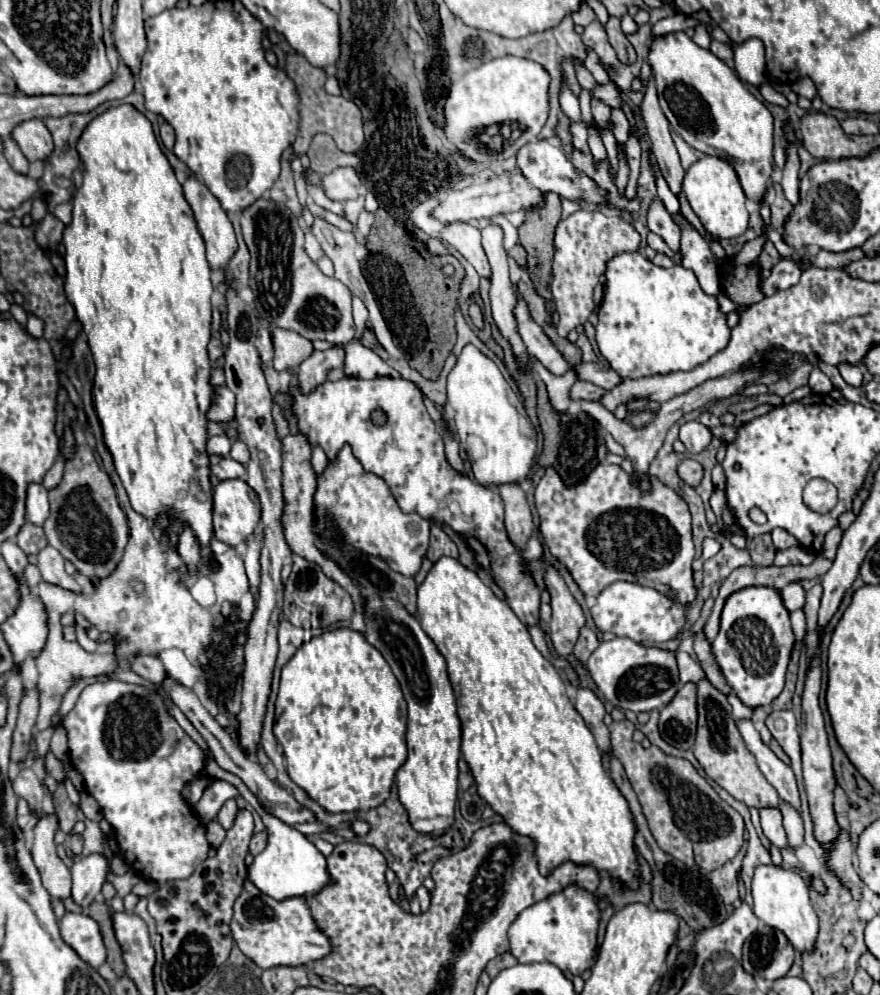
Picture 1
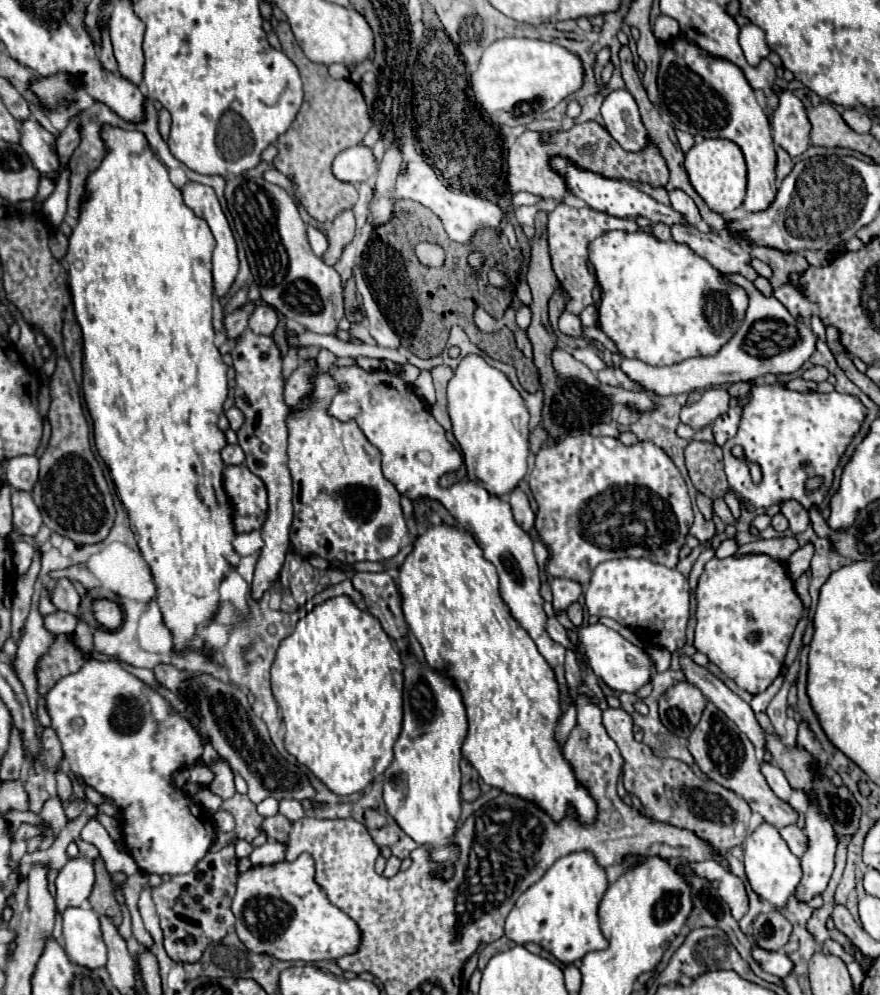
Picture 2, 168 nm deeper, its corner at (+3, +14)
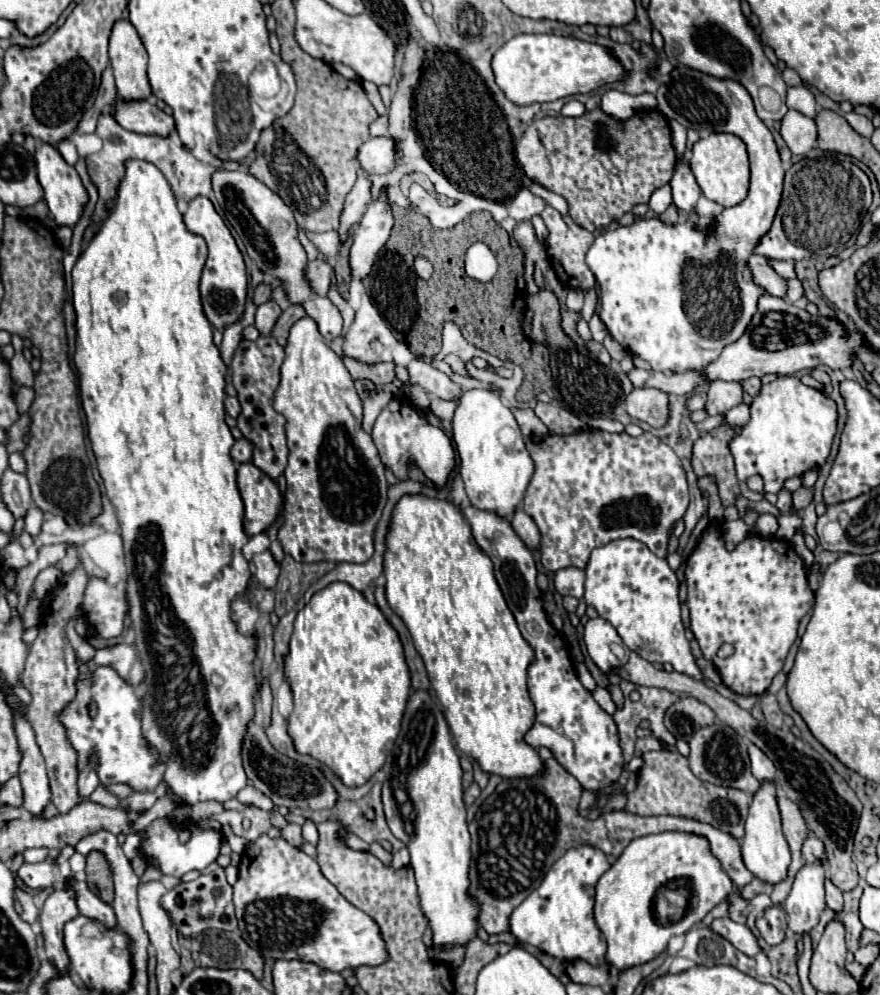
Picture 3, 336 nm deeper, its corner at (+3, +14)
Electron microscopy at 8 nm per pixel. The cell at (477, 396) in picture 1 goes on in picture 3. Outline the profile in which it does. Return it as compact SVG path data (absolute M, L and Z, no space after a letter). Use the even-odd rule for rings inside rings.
M489 390L463 392L453 416L453 442L471 506L509 518L521 504L535 470L511 410Z

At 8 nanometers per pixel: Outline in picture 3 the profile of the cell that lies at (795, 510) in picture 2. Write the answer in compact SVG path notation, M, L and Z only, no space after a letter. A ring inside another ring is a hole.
M801 486L799 490L793 492L793 506L809 506L813 500L813 488L807 488L807 486Z

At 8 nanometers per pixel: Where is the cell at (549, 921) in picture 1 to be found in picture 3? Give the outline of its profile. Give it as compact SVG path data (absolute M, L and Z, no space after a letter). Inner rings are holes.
M589 844L571 848L547 872L545 880L511 914L511 934L559 960L585 960L591 966L605 962L607 944L593 920L595 884L609 870L607 856Z

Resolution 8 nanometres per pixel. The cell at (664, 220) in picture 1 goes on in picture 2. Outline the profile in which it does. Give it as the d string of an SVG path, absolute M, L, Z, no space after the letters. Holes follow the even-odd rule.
M671 224L671 238L677 240L677 244L689 244L693 252L709 260L709 264L713 264L713 268L721 272L737 272L747 280L757 278L757 272L749 266L749 248L737 244L735 240L729 240L727 236L725 240L717 240L717 232L709 230L707 224L701 224L701 228Z

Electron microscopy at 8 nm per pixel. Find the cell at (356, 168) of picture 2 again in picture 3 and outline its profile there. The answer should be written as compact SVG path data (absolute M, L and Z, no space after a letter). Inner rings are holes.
M389 136L369 138L357 154L357 162L367 174L387 174L399 164L397 142Z

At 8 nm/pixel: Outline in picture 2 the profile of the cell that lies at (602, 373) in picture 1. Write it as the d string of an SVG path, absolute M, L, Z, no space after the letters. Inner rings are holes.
M723 274L725 280L741 286L749 296L749 308L745 312L745 320L737 328L735 336L721 348L721 352L713 356L697 356L689 358L671 366L651 366L641 360L621 360L621 370L641 384L645 392L653 392L657 396L675 396L683 392L693 392L709 386L723 386L723 384L735 384L741 380L753 380L763 374L791 374L797 372L803 362L813 354L817 336L811 332L809 324L805 324L801 318L791 316L785 306L769 296L765 298L761 292L755 290L755 286L745 280L741 274Z

